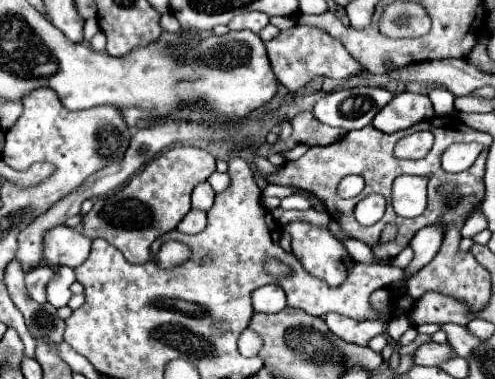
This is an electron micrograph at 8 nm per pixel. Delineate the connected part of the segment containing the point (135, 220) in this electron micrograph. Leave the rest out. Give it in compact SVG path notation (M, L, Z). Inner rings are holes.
M172 147L160 155L156 155L150 163L146 163L146 167L136 173L130 183L114 193L112 197L104 197L98 199L92 207L92 211L82 215L82 223L80 223L80 233L86 235L88 239L106 239L108 243L112 243L116 249L122 251L122 255L130 261L130 263L146 263L146 259L150 259L150 245L152 241L166 233L176 229L176 225L180 223L180 219L190 211L190 195L194 191L194 187L202 181L206 181L210 175L214 173L214 157L206 151L206 149L198 149L198 147Z

